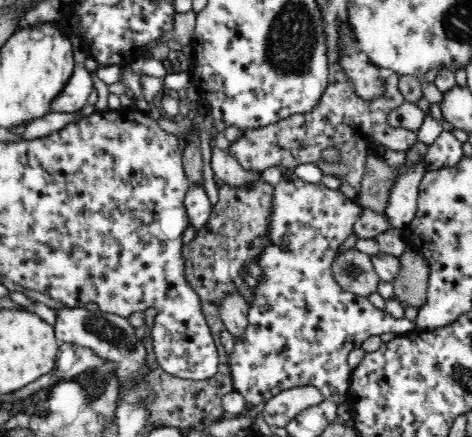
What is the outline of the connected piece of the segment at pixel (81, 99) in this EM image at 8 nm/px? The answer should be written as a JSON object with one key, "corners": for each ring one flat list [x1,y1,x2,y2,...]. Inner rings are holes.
{"corners":[[78,52,76,54,76,70,72,73,68,82,64,85,61,93,54,97,48,103,48,111,50,113,76,113,88,102,88,95,92,92,92,80,86,68,84,68,84,54]]}

